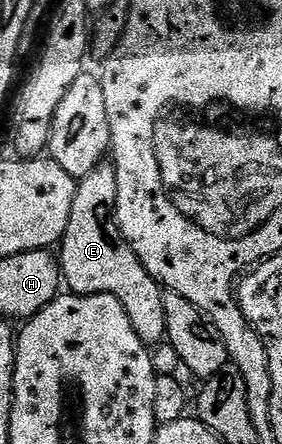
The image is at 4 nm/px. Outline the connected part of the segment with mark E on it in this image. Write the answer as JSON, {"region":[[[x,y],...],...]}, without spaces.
{"region":[[[102,163],[91,171],[91,175],[77,182],[75,203],[71,203],[71,219],[59,242],[61,275],[70,294],[90,297],[93,293],[109,293],[119,299],[141,342],[152,347],[166,340],[165,293],[123,239],[113,218],[116,211],[115,171],[112,164]]]}

